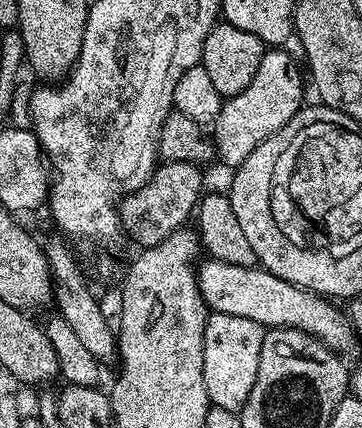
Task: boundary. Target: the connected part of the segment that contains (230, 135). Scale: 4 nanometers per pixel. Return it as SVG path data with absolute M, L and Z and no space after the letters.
M284 48L265 49L262 64L258 64L258 72L254 72L254 80L250 80L238 96L225 98L220 103L220 114L214 123L216 158L224 161L229 168L242 165L246 156L250 156L262 140L270 140L274 132L290 124L292 117L305 105L305 79L304 82L300 79L300 70L286 51Z

